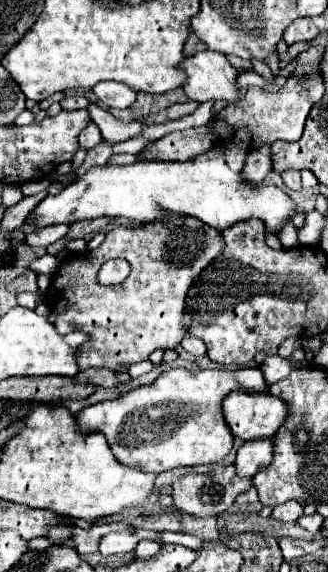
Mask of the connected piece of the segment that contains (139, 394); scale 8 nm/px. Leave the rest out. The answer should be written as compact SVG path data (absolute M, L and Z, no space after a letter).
M256 367L256 369L238 369L238 371L220 371L220 369L172 369L168 373L162 373L154 383L150 385L142 385L130 393L124 393L122 397L114 399L114 401L100 401L96 405L88 405L84 407L82 411L75 415L75 420L78 426L78 429L81 433L87 434L91 432L100 432L106 439L108 439L108 445L114 453L114 457L118 457L120 463L124 465L130 465L130 467L138 467L140 471L152 471L152 473L162 473L162 471L170 471L170 469L176 469L176 467L188 467L188 465L206 465L206 463L218 463L222 461L230 449L232 449L232 431L230 427L226 425L224 421L224 415L222 415L222 399L230 393L230 391L254 391L254 393L262 393L266 391L266 381L262 377L262 371Z

